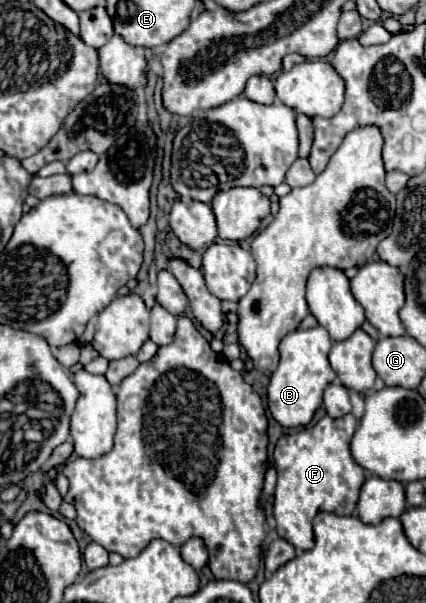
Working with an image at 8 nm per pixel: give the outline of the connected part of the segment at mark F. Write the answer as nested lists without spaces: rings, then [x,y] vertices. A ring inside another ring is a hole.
[[[353,414],[343,418],[323,416],[309,430],[295,434],[283,434],[273,452],[273,464],[277,470],[277,488],[273,502],[273,516],[277,520],[277,534],[291,542],[297,552],[311,550],[313,526],[311,520],[317,512],[335,512],[339,516],[351,516],[359,490],[365,480],[363,468],[353,460],[349,442],[353,438],[357,420]]]

